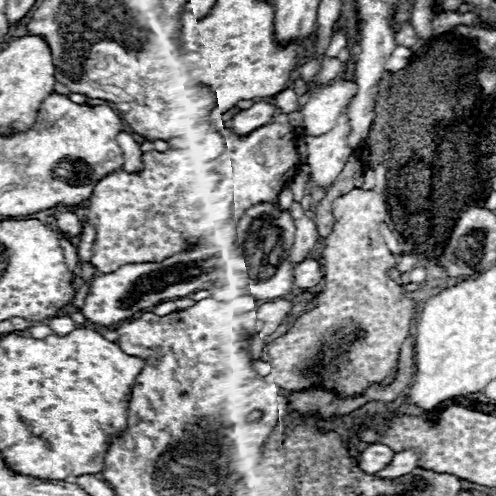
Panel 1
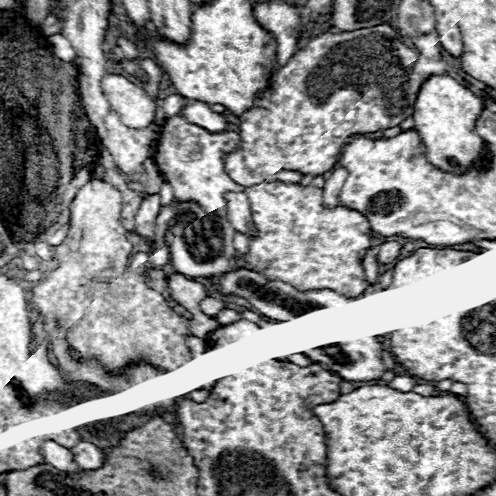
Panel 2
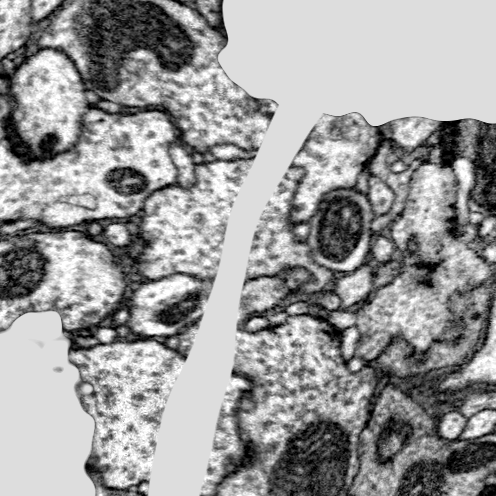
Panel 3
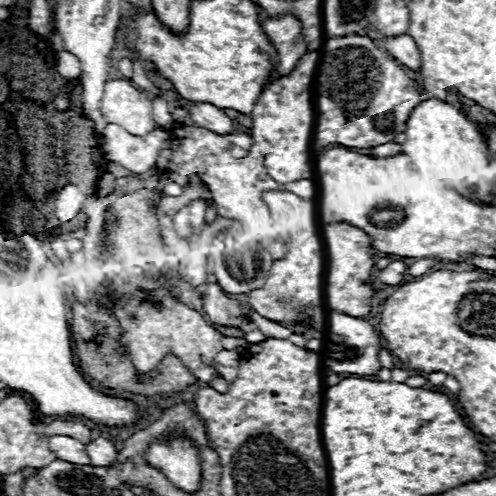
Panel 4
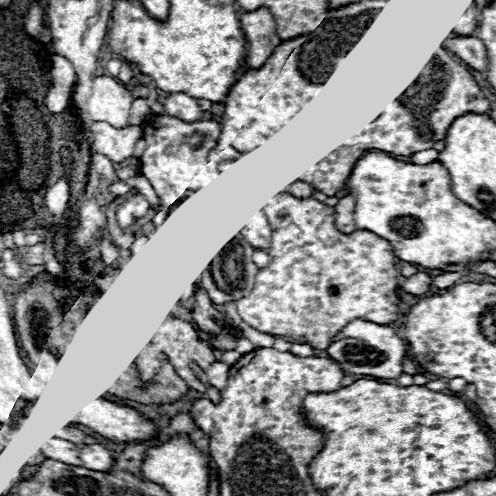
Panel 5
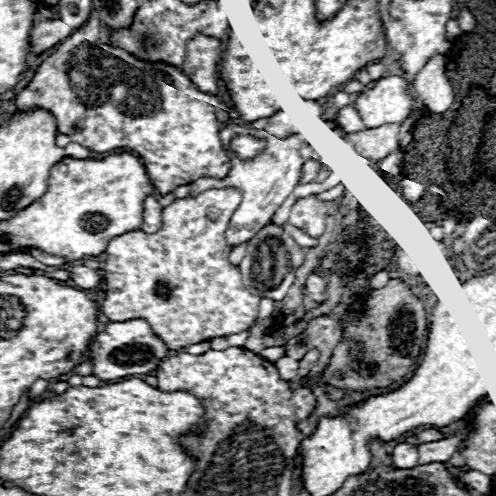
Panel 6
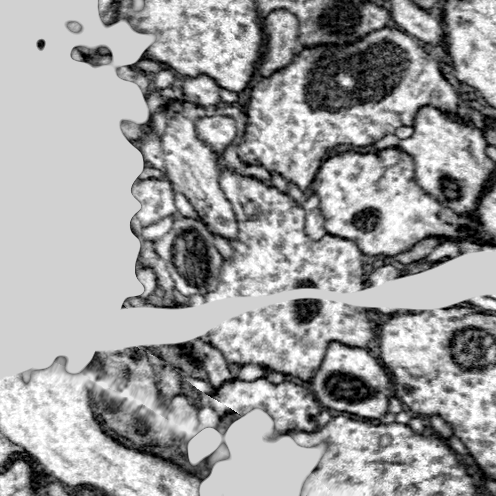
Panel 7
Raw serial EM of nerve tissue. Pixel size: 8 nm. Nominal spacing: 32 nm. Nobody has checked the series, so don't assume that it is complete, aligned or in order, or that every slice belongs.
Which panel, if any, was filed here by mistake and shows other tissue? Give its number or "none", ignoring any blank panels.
none

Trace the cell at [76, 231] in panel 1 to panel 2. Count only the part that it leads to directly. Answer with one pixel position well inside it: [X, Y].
[390, 251]

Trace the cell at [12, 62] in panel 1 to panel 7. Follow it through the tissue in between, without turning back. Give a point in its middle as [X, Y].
[450, 159]

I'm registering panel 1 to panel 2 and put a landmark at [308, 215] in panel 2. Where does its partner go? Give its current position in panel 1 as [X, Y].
[154, 184]

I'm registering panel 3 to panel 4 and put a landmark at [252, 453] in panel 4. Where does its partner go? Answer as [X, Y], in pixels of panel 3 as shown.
[332, 433]

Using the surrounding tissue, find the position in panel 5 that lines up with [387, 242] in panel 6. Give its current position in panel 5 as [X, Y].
[54, 235]

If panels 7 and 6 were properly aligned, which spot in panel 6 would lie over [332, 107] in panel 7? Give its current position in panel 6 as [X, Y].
[133, 114]

